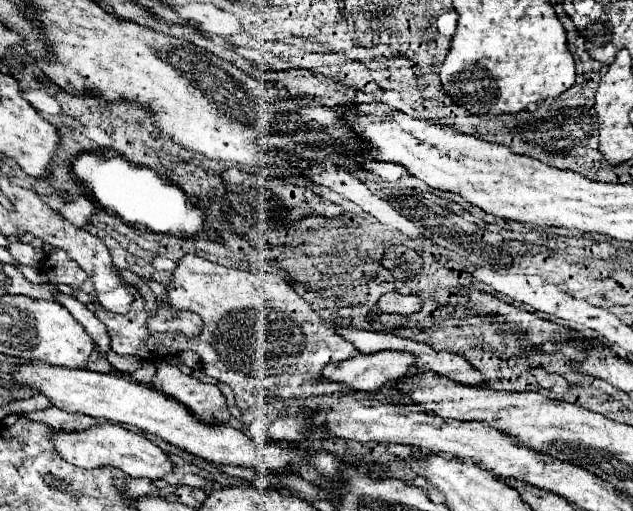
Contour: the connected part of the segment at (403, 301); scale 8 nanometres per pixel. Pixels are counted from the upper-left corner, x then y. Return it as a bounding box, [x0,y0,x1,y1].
[378,292,416,316]

